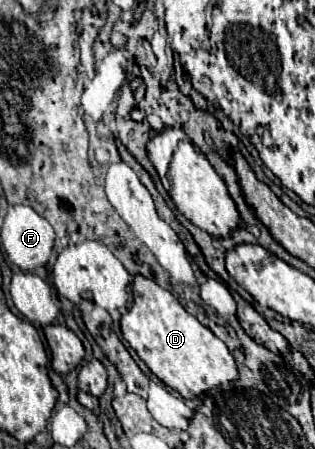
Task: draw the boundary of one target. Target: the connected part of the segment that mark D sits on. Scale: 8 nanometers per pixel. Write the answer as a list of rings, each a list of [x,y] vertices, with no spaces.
[[[135,276],[131,288],[133,306],[125,316],[121,316],[123,338],[159,380],[177,390],[183,398],[195,398],[209,388],[239,378],[237,364],[227,346],[207,326],[191,316],[169,290],[157,286],[155,280],[145,276]]]

